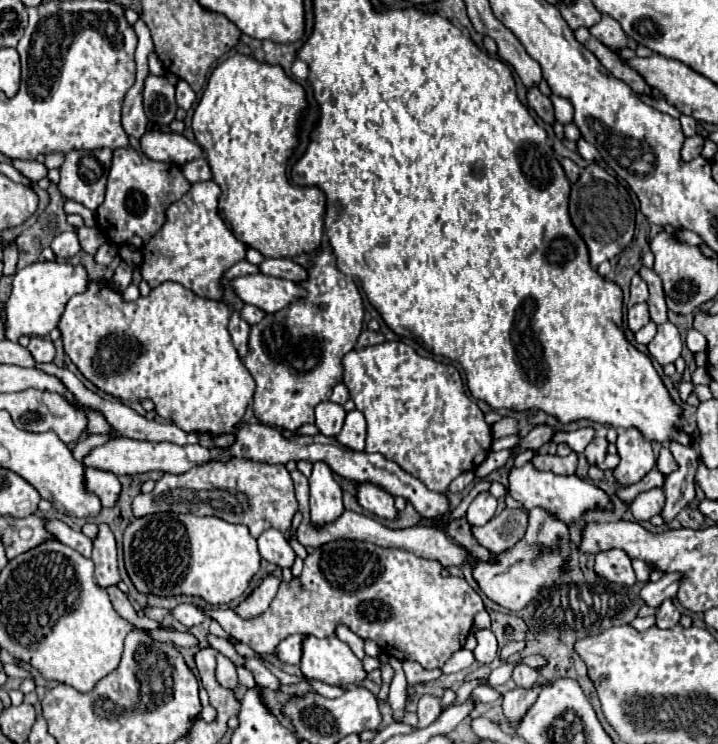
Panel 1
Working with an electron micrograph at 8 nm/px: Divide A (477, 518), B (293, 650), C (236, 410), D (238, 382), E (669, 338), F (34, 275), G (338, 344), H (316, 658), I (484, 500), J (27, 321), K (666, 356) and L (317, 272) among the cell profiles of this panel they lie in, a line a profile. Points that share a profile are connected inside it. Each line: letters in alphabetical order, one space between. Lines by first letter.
A I
B
C D
E K
F J
G L
H

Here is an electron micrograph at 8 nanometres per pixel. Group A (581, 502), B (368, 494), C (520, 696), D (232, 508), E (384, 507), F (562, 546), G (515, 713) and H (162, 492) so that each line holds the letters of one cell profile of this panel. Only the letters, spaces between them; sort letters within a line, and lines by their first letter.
A
B E
C G
D H
F

